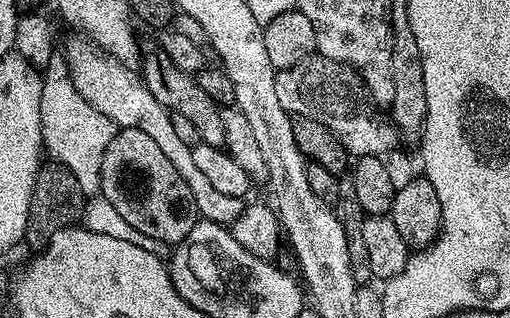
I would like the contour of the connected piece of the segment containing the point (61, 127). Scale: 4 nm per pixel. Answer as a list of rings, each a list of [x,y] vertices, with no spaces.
[[[54,56],[45,67],[41,79],[41,144],[58,166],[65,166],[75,176],[86,196],[97,196],[101,192],[101,169],[107,144],[117,135],[118,127],[87,102],[75,88],[69,63],[64,57]]]

